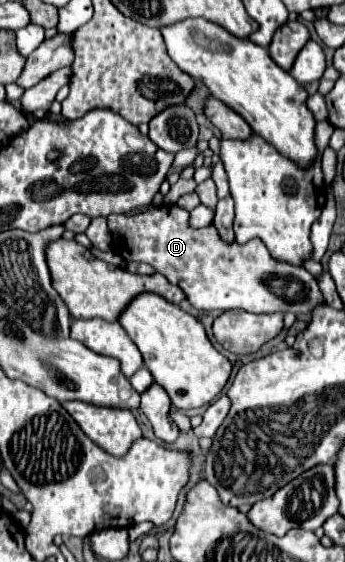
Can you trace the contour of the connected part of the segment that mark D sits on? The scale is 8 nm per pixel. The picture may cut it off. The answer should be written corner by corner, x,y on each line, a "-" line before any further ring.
162,204
150,208
148,212
138,214
112,214
108,216
108,230
112,234
112,250
122,256
122,260
130,262
146,262
156,272
164,274
172,284
180,286
196,310
246,310
246,312
294,312
308,314
316,304
322,302
322,294
318,290
316,278
306,272
302,266
284,264
280,260
272,260
268,248
264,248
262,240
248,240
248,244
226,242
220,238
214,226
192,228
188,224
190,212
180,208
178,204

